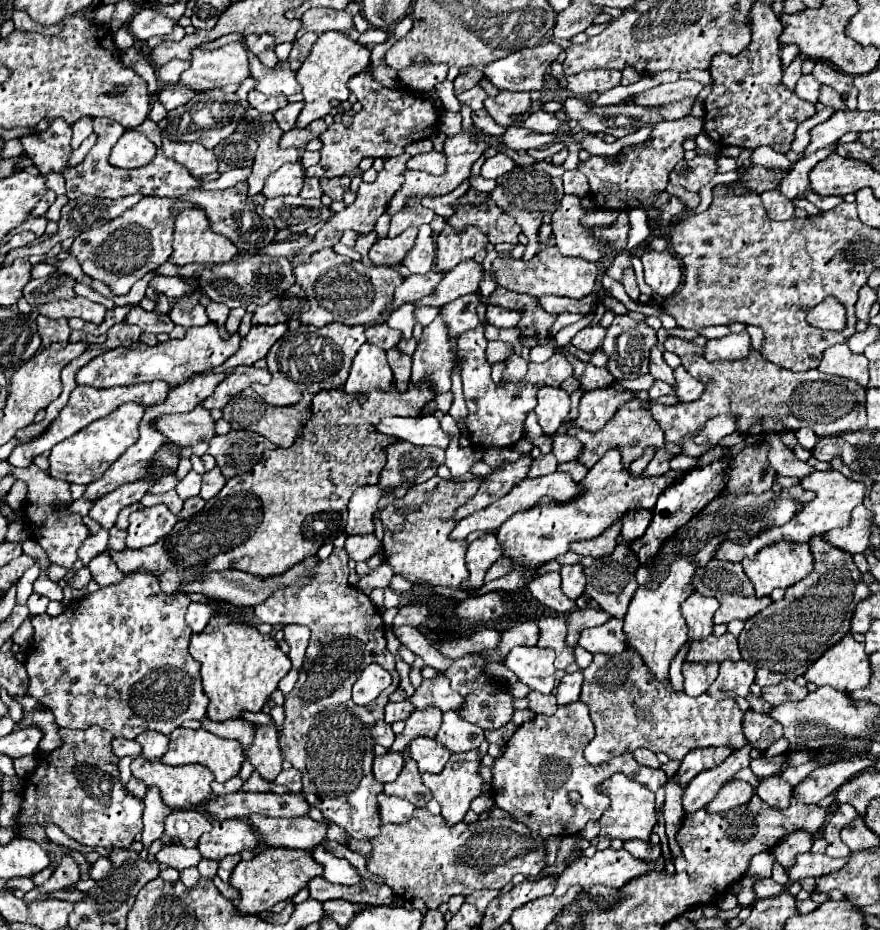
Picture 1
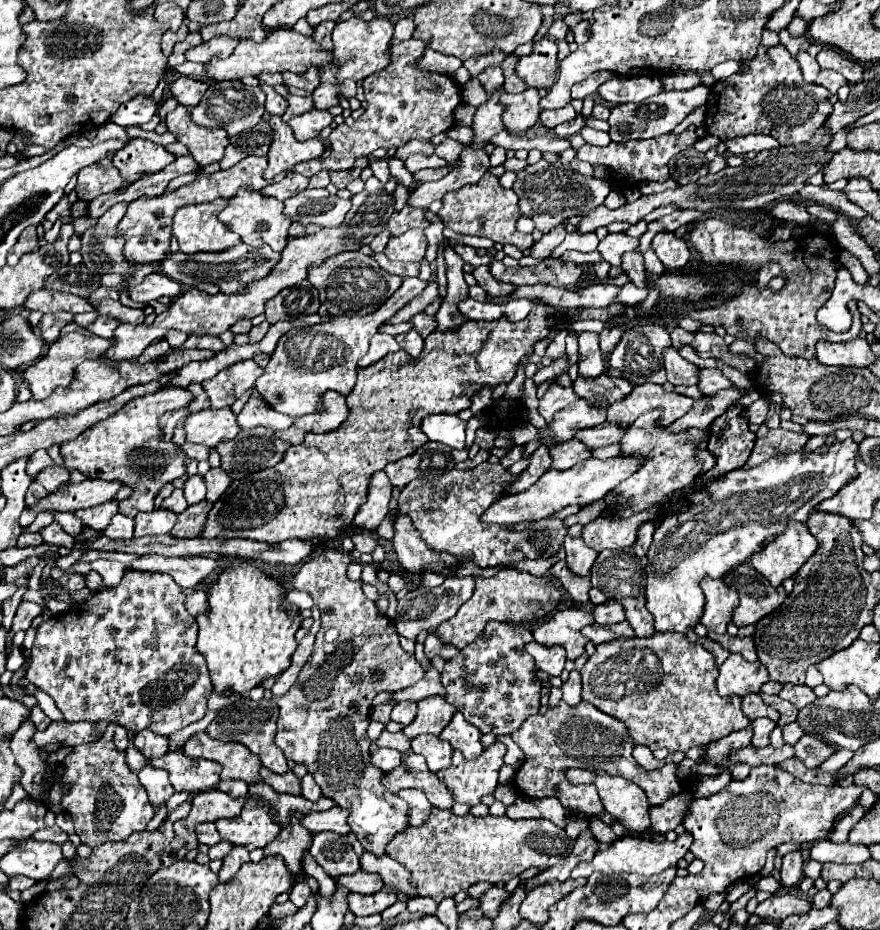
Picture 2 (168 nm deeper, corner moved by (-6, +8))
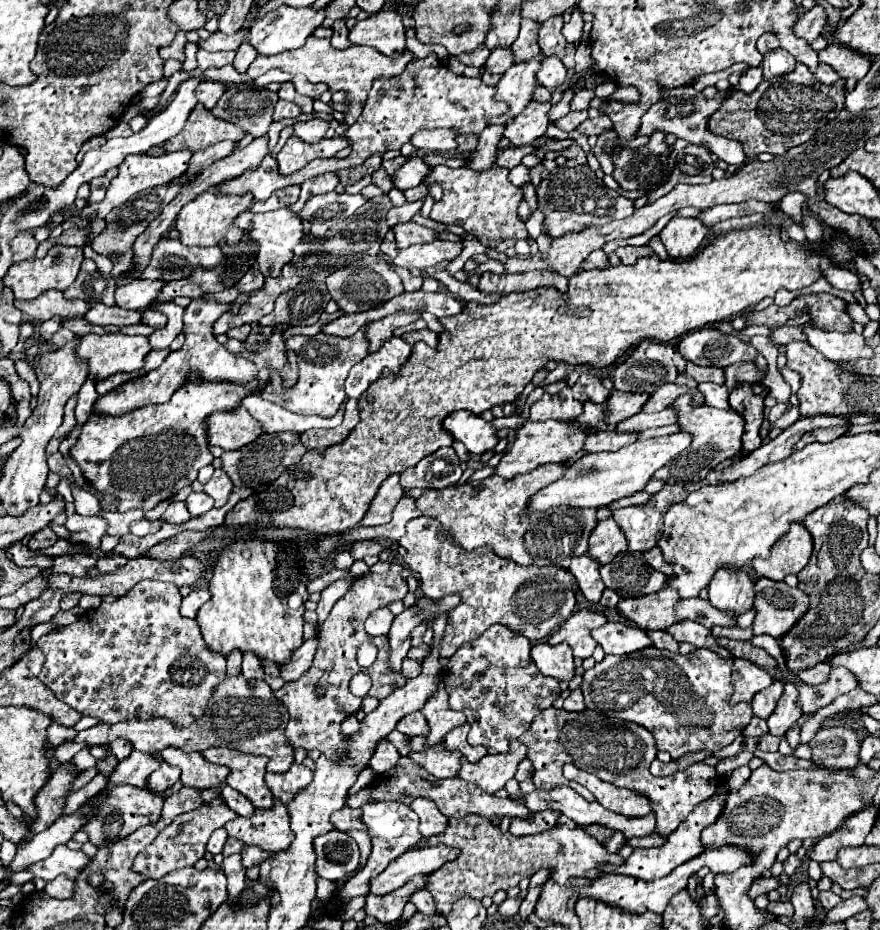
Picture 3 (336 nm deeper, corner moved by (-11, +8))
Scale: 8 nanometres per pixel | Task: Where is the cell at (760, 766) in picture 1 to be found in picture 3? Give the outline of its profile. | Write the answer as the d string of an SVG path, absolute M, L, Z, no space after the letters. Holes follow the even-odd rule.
M853 728L819 730L809 742L813 762L827 764L829 768L855 768L859 766L861 738Z

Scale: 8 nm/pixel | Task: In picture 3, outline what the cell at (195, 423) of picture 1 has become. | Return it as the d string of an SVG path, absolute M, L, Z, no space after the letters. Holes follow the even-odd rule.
M239 406L237 412L215 412L207 418L207 438L211 446L221 446L223 450L237 450L263 434L261 424Z

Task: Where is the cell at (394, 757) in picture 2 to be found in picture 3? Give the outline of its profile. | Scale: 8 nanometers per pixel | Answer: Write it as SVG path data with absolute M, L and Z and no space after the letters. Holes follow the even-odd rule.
M385 742L385 744L379 744L377 750L375 750L375 756L371 756L371 762L369 762L369 768L375 772L375 774L383 774L387 770L391 770L397 760L401 756L397 754L395 746L391 742Z

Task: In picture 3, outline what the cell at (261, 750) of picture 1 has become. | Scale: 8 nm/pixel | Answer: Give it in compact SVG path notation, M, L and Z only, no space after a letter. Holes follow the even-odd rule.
M241 674L225 678L211 696L211 704L207 704L207 712L203 712L203 718L195 720L187 728L177 728L167 718L151 718L151 720L131 720L131 722L119 722L119 724L97 724L93 728L87 728L77 734L73 742L83 742L87 746L105 746L111 740L125 738L133 744L135 750L141 752L161 752L169 746L181 748L185 752L193 750L207 750L207 748L233 748L245 754L263 754L269 758L267 772L283 774L293 764L293 746L285 738L285 726L287 726L287 708L275 698L273 690L263 682L257 680L251 688L247 678Z

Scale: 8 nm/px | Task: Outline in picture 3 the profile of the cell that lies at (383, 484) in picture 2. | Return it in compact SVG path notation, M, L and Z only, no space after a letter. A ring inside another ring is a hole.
M393 474L381 484L377 496L371 500L369 510L361 520L361 526L379 526L391 522L391 512L395 504L401 500L401 496L403 488L399 484L399 474Z

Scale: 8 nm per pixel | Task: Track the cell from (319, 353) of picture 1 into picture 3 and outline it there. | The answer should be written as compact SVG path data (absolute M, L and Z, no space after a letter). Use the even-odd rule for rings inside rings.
M323 332L313 338L291 336L287 338L287 348L297 352L299 358L299 380L295 388L283 392L279 376L275 376L275 380L271 380L271 384L261 392L261 396L295 414L317 414L323 418L331 418L347 398L347 394L343 392L343 384L349 370L367 356L367 340L363 338L363 332L357 332L351 338L337 338Z

